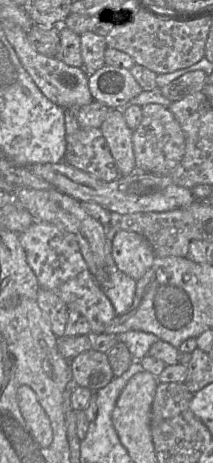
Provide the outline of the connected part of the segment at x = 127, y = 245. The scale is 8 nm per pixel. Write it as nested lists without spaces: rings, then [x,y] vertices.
[[[121,229],[112,238],[111,256],[116,268],[135,281],[151,268],[156,258],[143,236]]]

